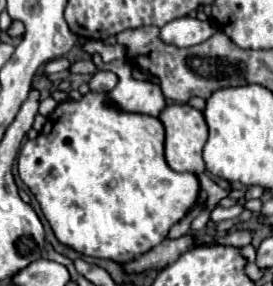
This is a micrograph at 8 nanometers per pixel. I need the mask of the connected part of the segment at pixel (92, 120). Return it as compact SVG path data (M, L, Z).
M88 92L80 100L64 100L46 118L44 128L18 154L18 174L34 192L56 238L80 254L128 262L158 246L168 230L196 204L200 182L190 172L174 172L164 160L164 126L160 118L124 112L110 104L106 92Z

